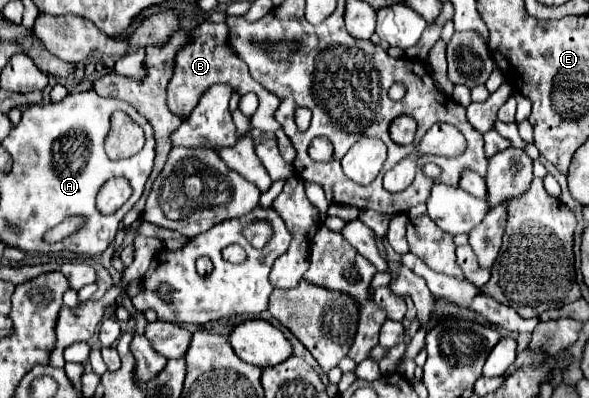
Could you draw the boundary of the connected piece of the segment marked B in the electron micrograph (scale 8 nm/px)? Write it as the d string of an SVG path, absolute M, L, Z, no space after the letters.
M203 22L193 30L193 42L177 54L175 74L167 84L167 108L177 116L187 118L193 112L193 108L199 104L201 94L219 82L233 82L233 92L241 96L247 92L255 92L259 96L259 106L250 120L252 128L262 132L275 132L281 128L275 119L279 98L249 76L247 64L229 46L229 26L225 22L221 24Z

